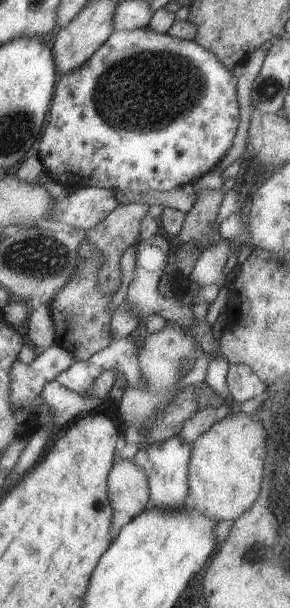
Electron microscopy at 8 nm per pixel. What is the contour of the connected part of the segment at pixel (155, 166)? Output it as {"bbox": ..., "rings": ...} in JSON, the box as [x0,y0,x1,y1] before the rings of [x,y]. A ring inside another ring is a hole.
{"bbox":[38,27,240,194],"rings":[[[150,27],[134,30],[124,30],[124,32],[114,31],[108,40],[98,48],[86,64],[57,77],[56,88],[54,88],[54,98],[50,104],[50,118],[48,124],[44,126],[40,140],[38,142],[38,152],[43,169],[49,178],[62,184],[66,190],[72,188],[73,191],[82,187],[96,187],[101,189],[130,190],[141,194],[168,194],[184,184],[193,185],[208,172],[218,168],[219,162],[226,156],[226,153],[233,144],[238,121],[240,118],[239,105],[236,96],[236,83],[238,73],[230,72],[221,60],[210,50],[200,46],[195,40],[180,40],[168,33],[157,33]]]}

